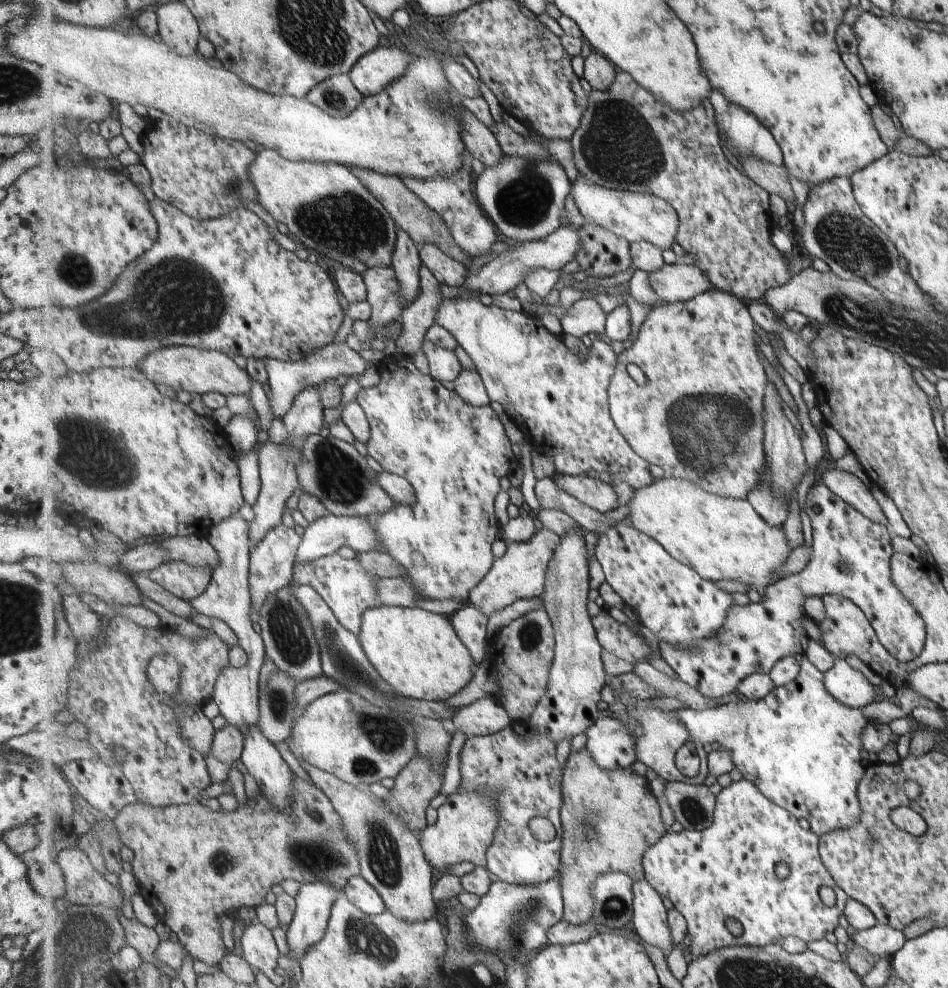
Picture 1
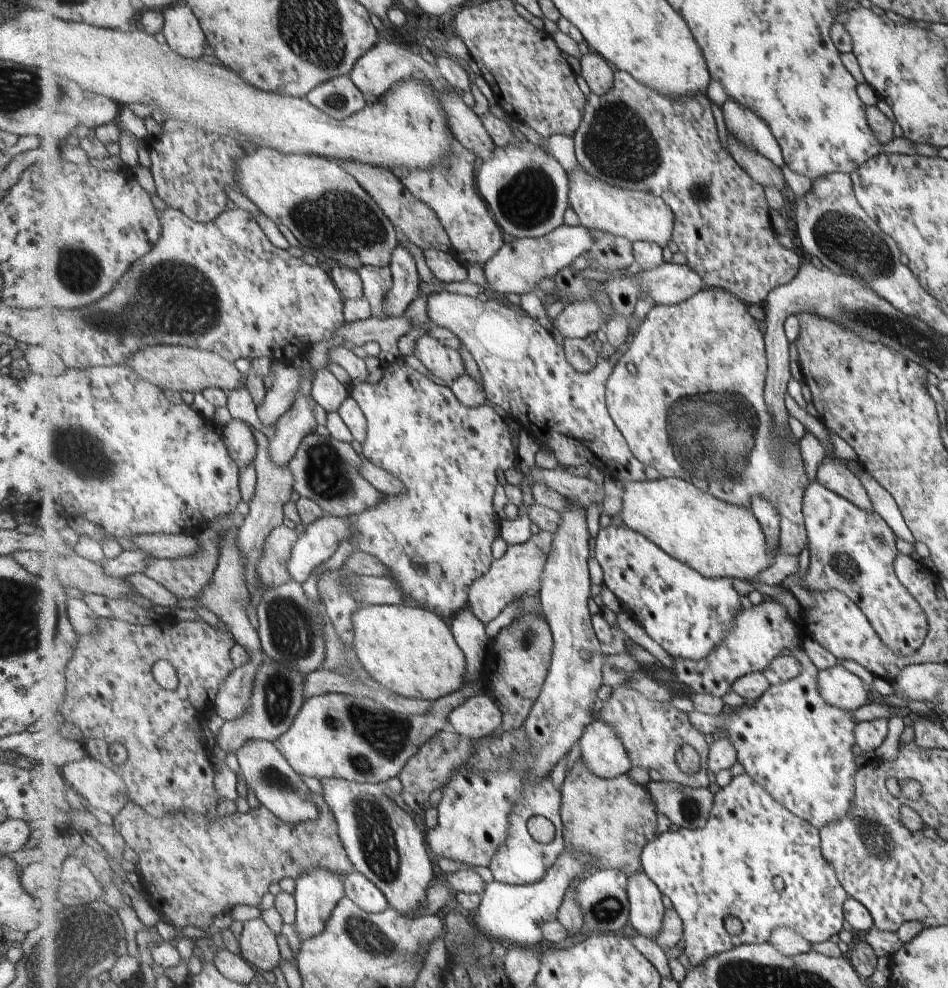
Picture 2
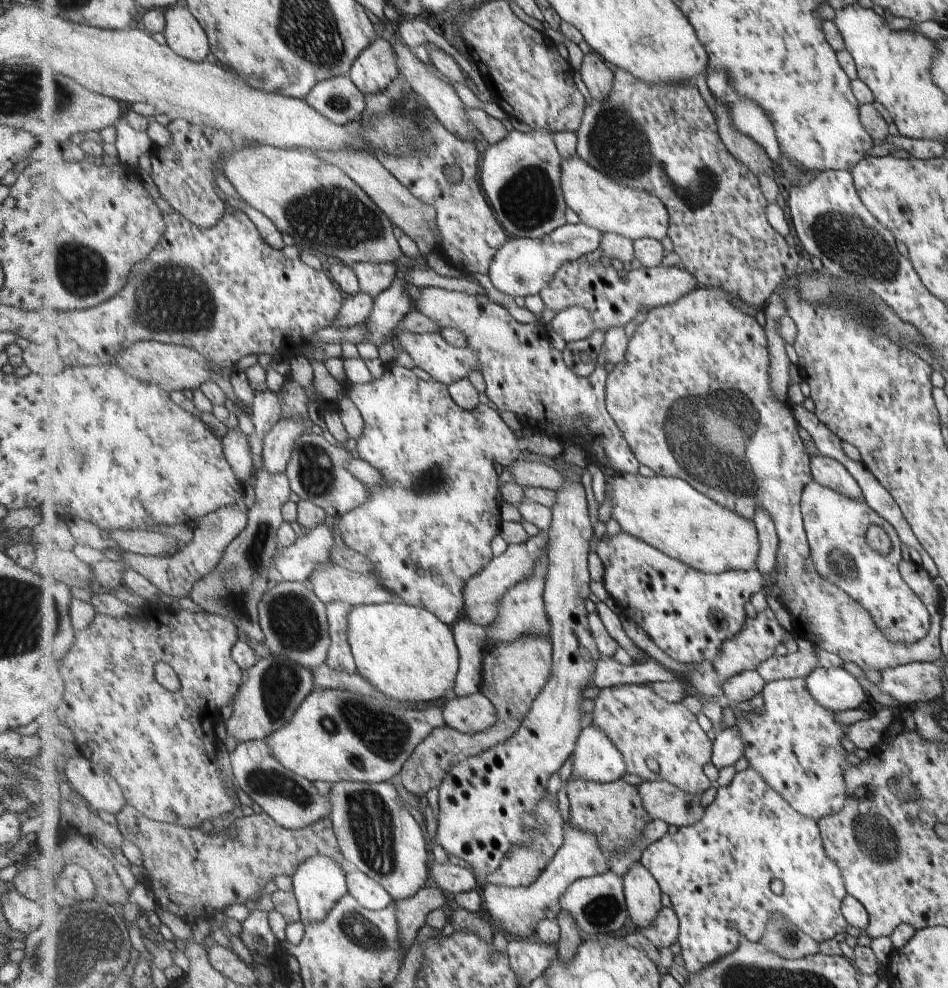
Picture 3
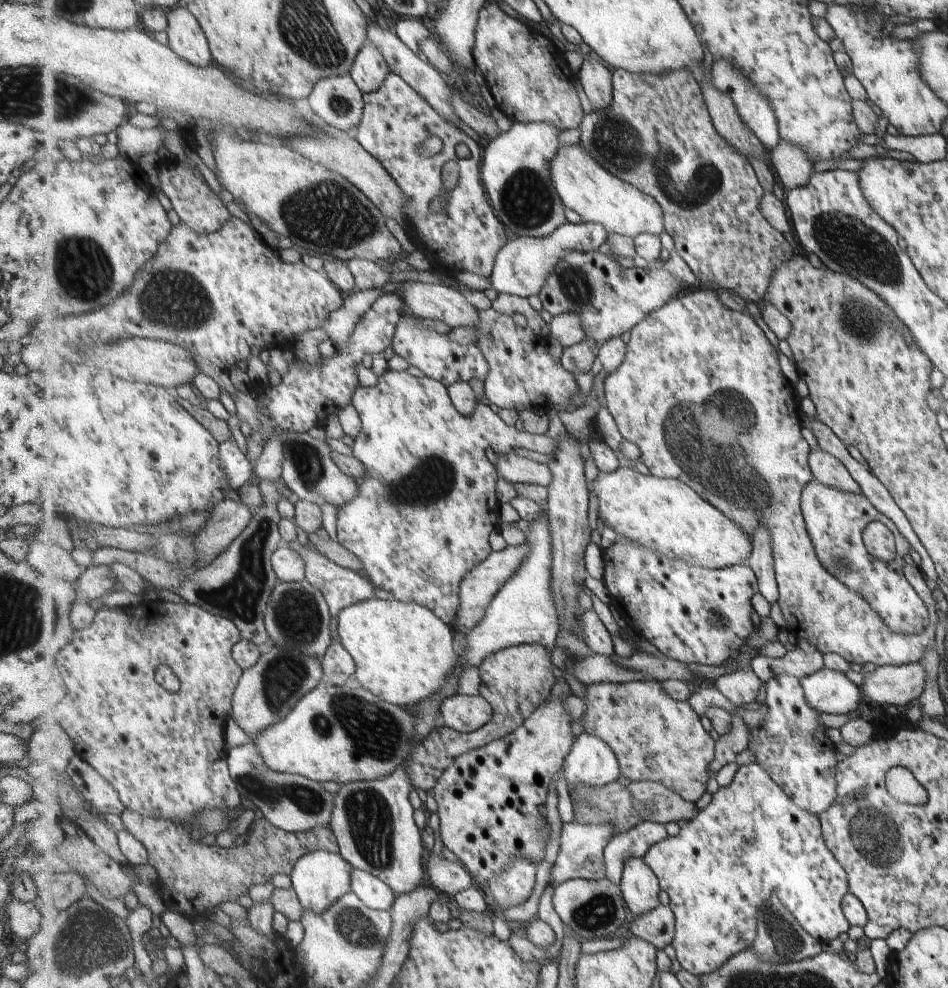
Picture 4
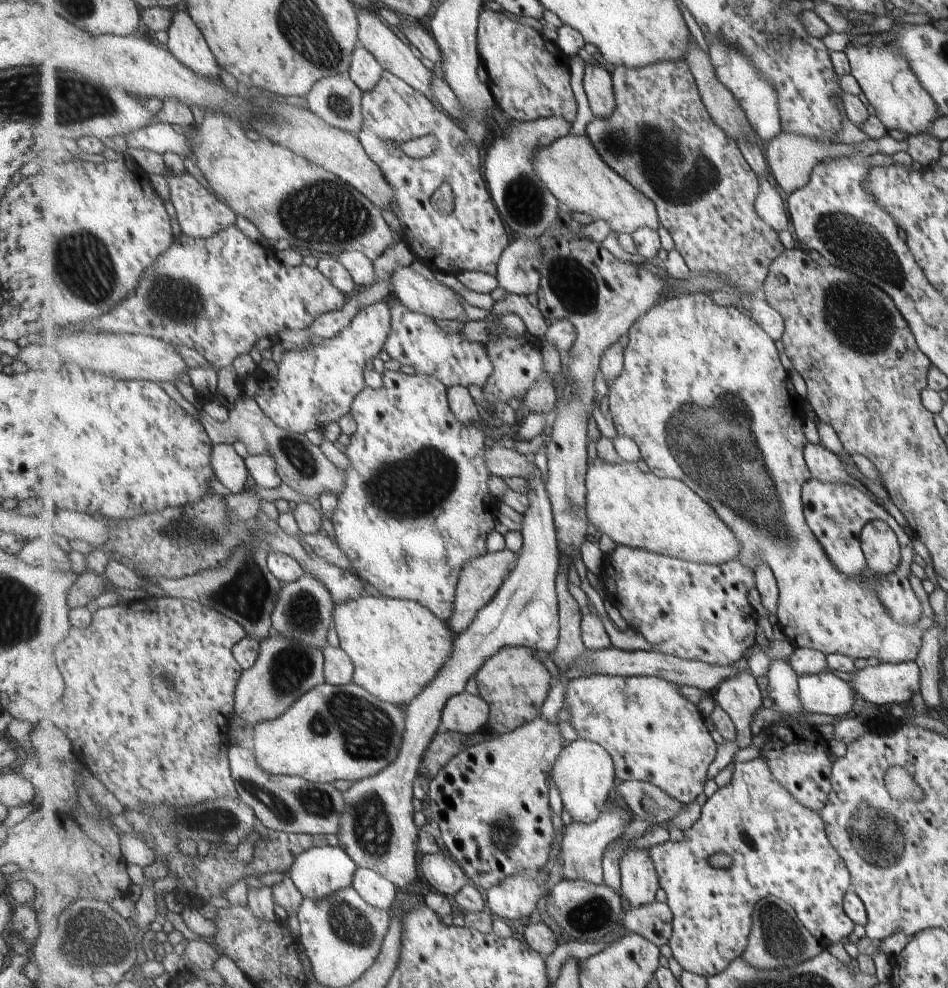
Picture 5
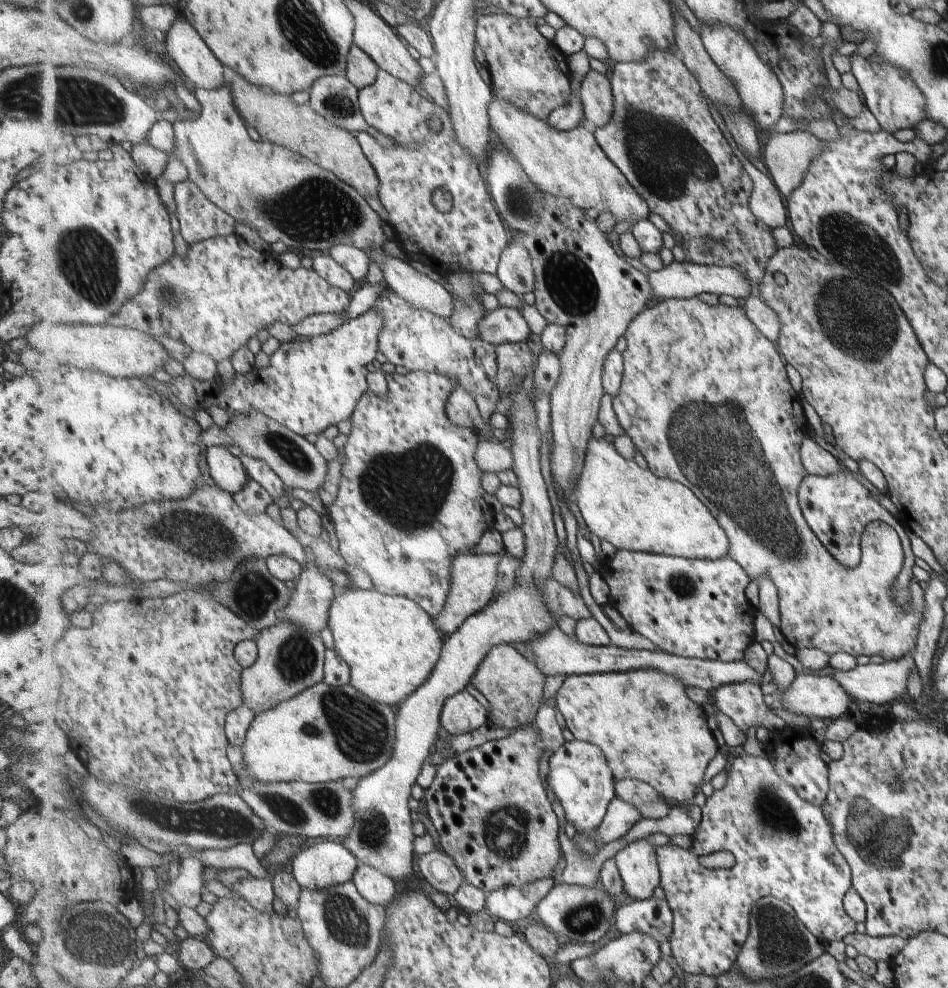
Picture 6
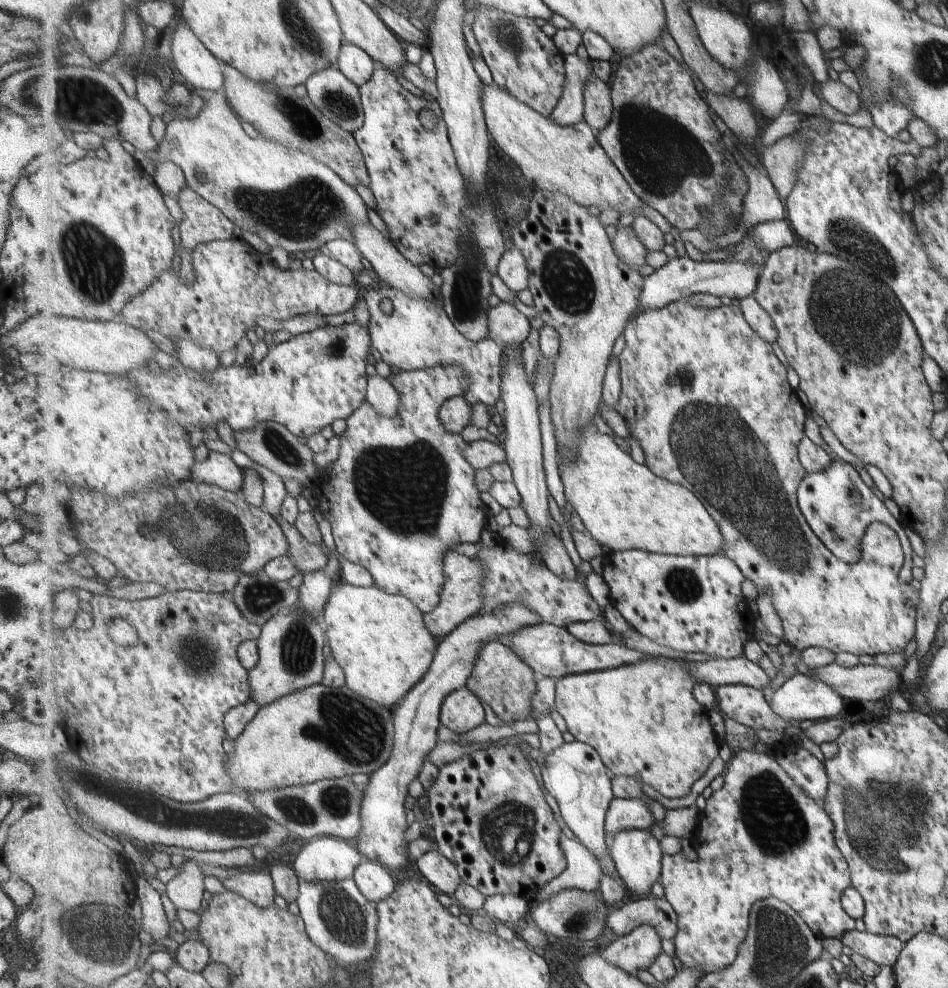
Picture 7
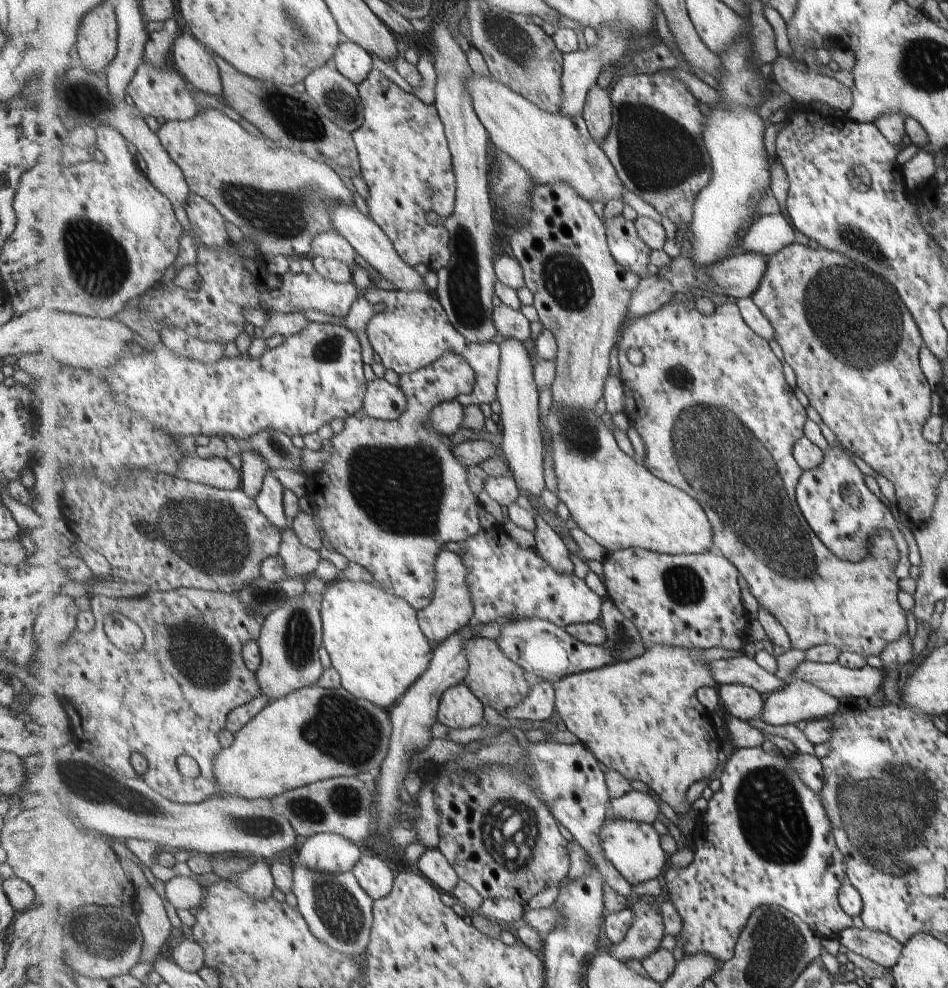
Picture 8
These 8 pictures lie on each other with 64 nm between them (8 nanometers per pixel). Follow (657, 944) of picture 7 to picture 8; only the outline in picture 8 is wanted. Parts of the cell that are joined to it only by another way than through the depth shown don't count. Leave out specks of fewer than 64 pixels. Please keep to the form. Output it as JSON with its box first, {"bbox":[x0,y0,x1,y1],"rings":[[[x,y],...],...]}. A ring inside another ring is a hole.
{"bbox":[608,897,665,963],"rings":[[[633,897],[630,907],[635,912],[635,922],[623,942],[613,945],[608,953],[621,962],[637,960],[642,963],[661,948],[665,936],[663,914],[656,901],[649,902],[643,897]]]}

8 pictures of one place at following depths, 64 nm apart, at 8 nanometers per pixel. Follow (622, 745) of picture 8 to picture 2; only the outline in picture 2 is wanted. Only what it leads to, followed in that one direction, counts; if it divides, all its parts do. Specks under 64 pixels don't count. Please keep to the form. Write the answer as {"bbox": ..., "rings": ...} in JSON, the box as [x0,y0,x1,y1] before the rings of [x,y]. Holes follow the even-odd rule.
{"bbox":[601,686,711,788],"rings":[[[617,686],[614,688],[610,700],[602,706],[601,718],[603,722],[611,724],[621,740],[625,742],[625,748],[631,756],[633,766],[639,766],[651,776],[663,781],[677,782],[691,788],[709,788],[711,780],[707,769],[710,769],[708,758],[711,747],[707,744],[707,738],[703,732],[699,732],[693,722],[689,720],[688,712],[681,712],[679,708],[667,704],[665,701],[653,700],[641,694],[639,690]],[[689,744],[700,756],[700,769],[697,773],[687,774],[677,764],[677,752]]]}

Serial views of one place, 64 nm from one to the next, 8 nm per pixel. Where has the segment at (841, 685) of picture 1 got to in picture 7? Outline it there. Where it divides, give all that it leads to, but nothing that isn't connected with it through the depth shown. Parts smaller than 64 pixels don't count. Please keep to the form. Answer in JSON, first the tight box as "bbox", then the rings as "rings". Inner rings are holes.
{"bbox":[770,673,847,720],"rings":[[[796,673],[787,679],[775,692],[770,701],[775,714],[779,714],[785,720],[829,720],[842,715],[847,715],[847,703],[835,688],[829,684],[815,680],[813,676]]]}

